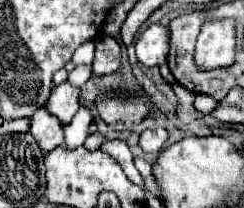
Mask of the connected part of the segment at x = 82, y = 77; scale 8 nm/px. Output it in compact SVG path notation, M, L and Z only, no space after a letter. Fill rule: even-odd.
M92 65L77 66L75 71L71 71L67 83L73 87L83 87L92 75Z

